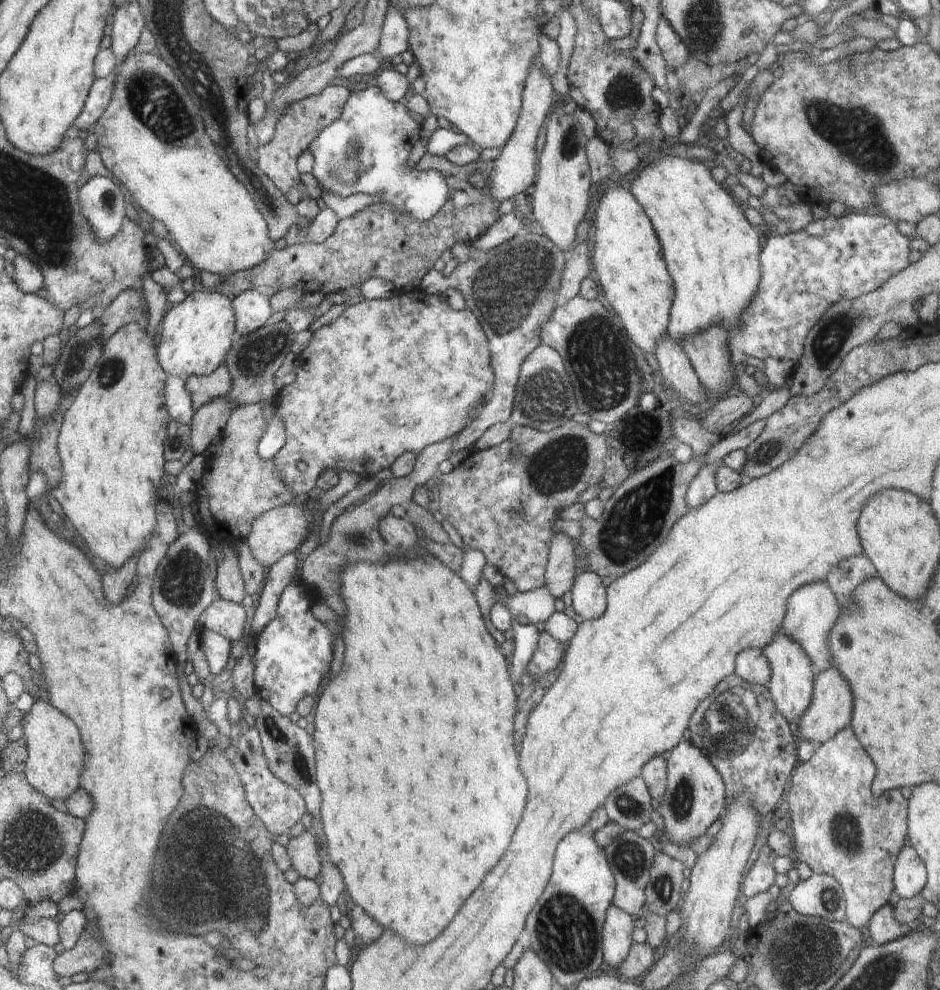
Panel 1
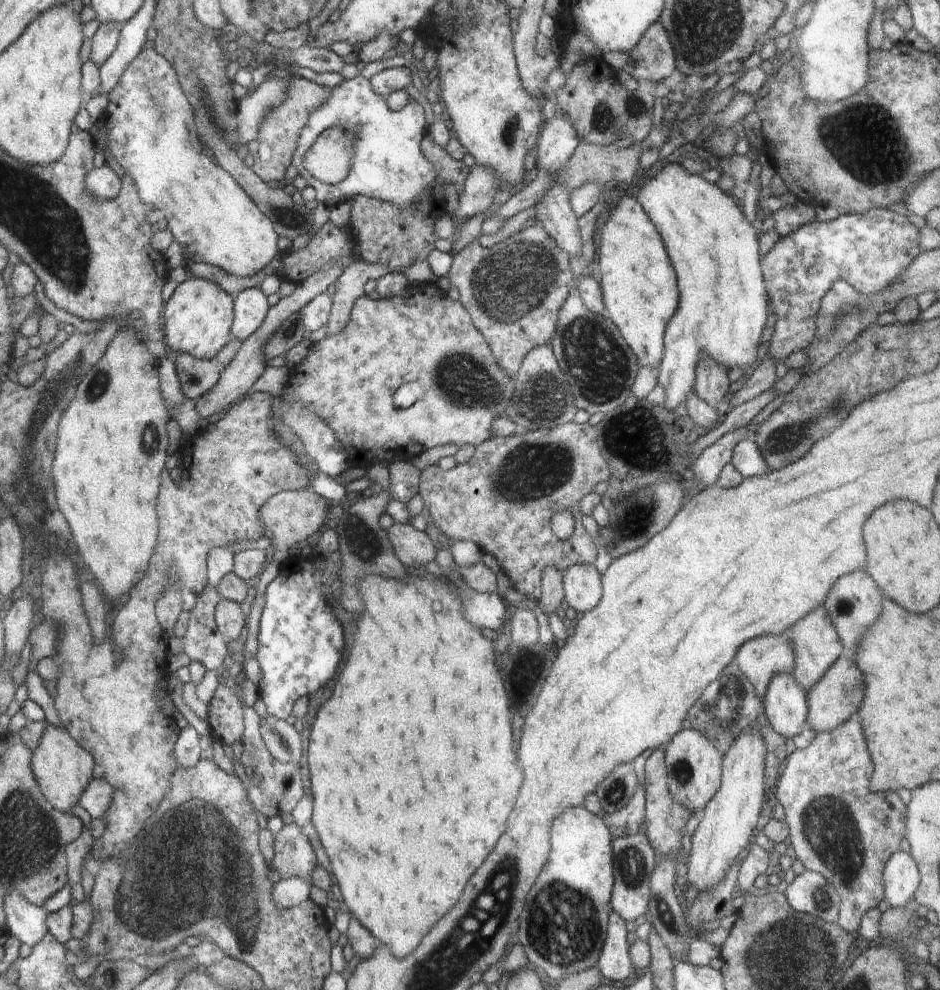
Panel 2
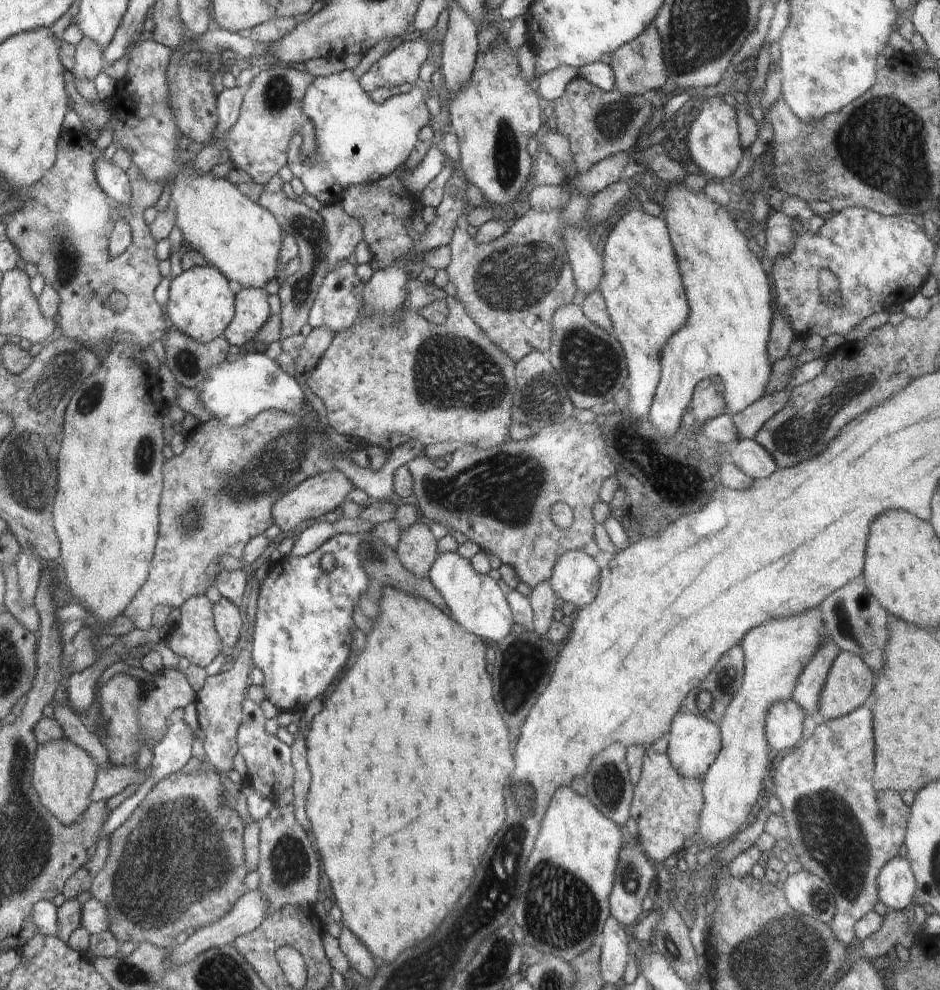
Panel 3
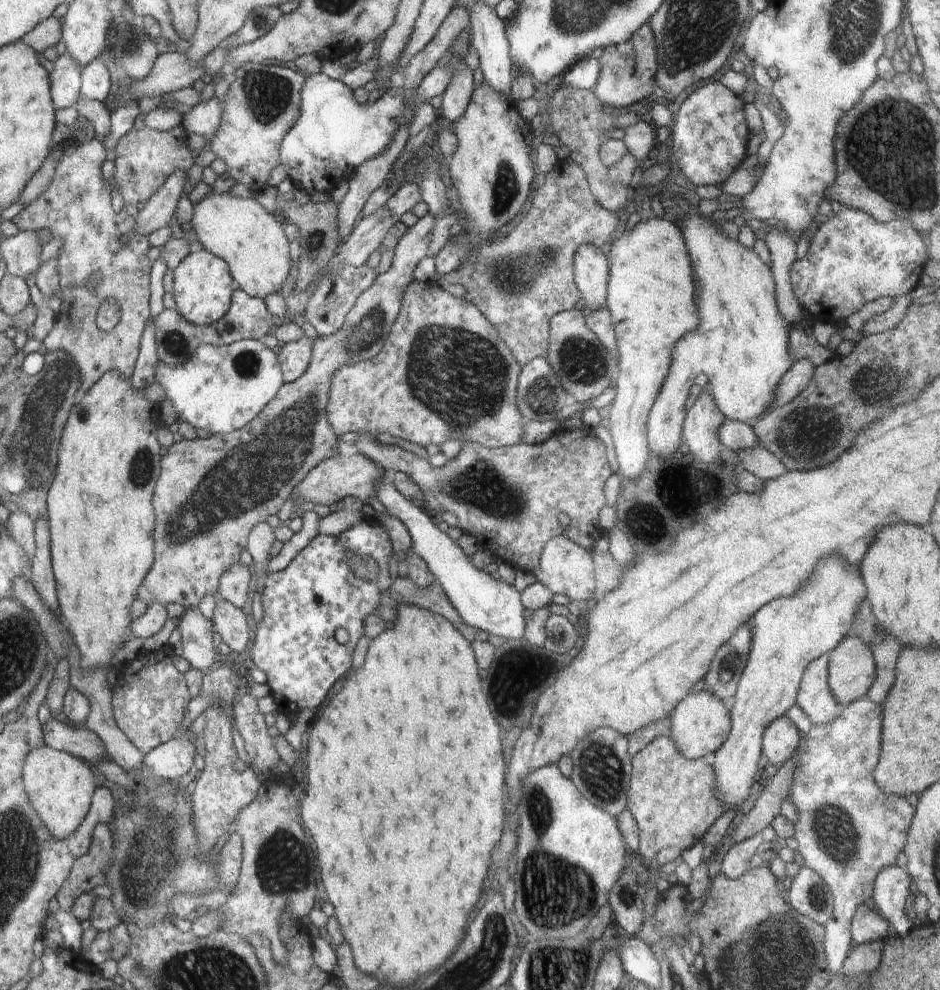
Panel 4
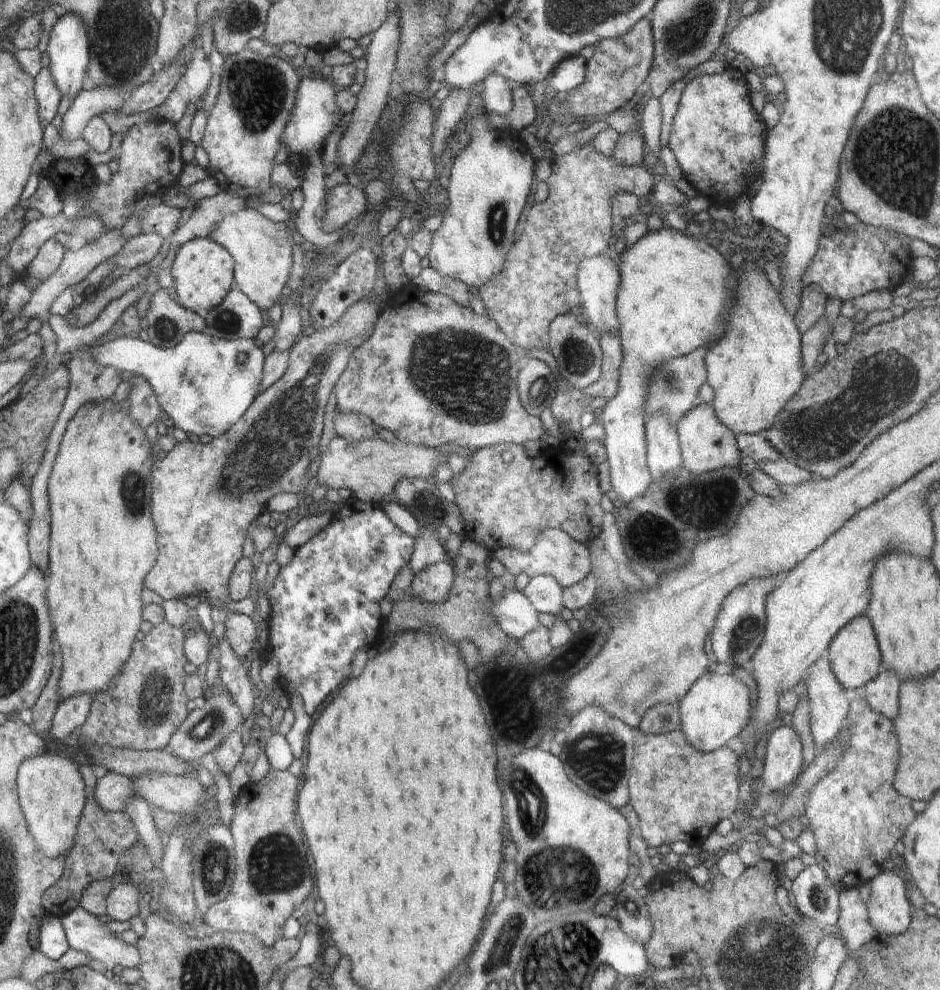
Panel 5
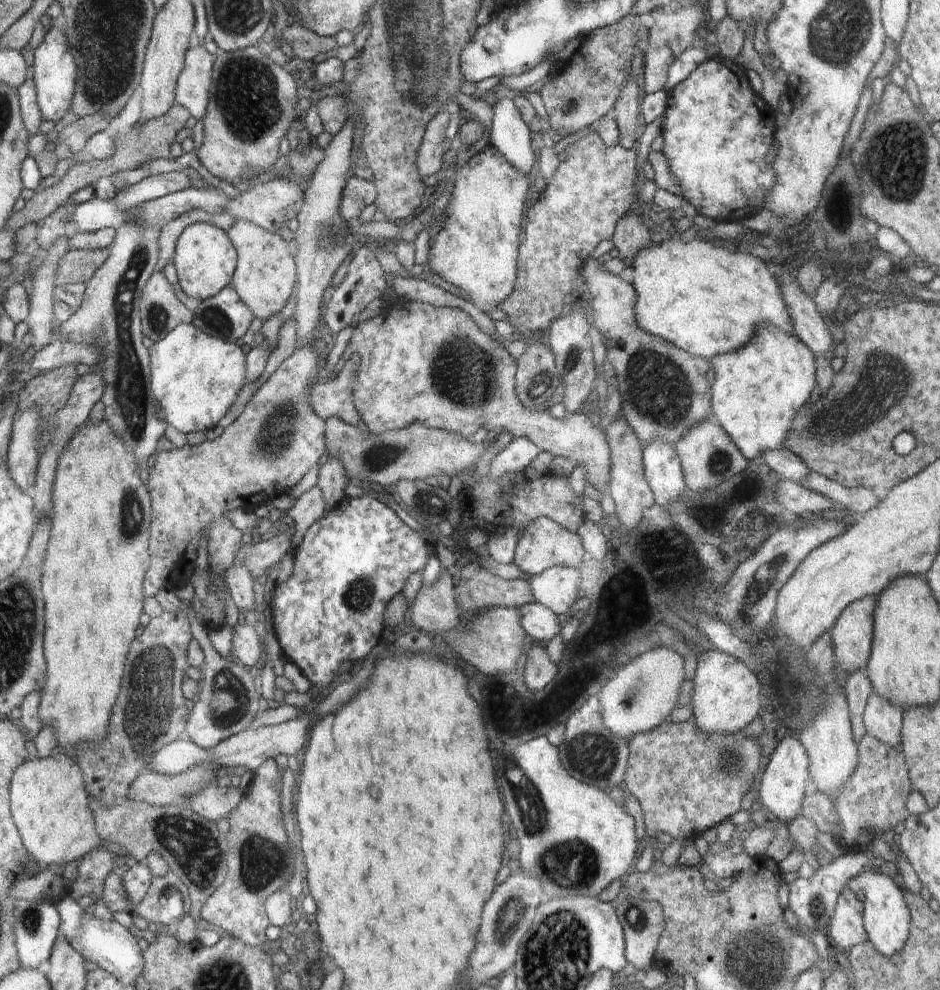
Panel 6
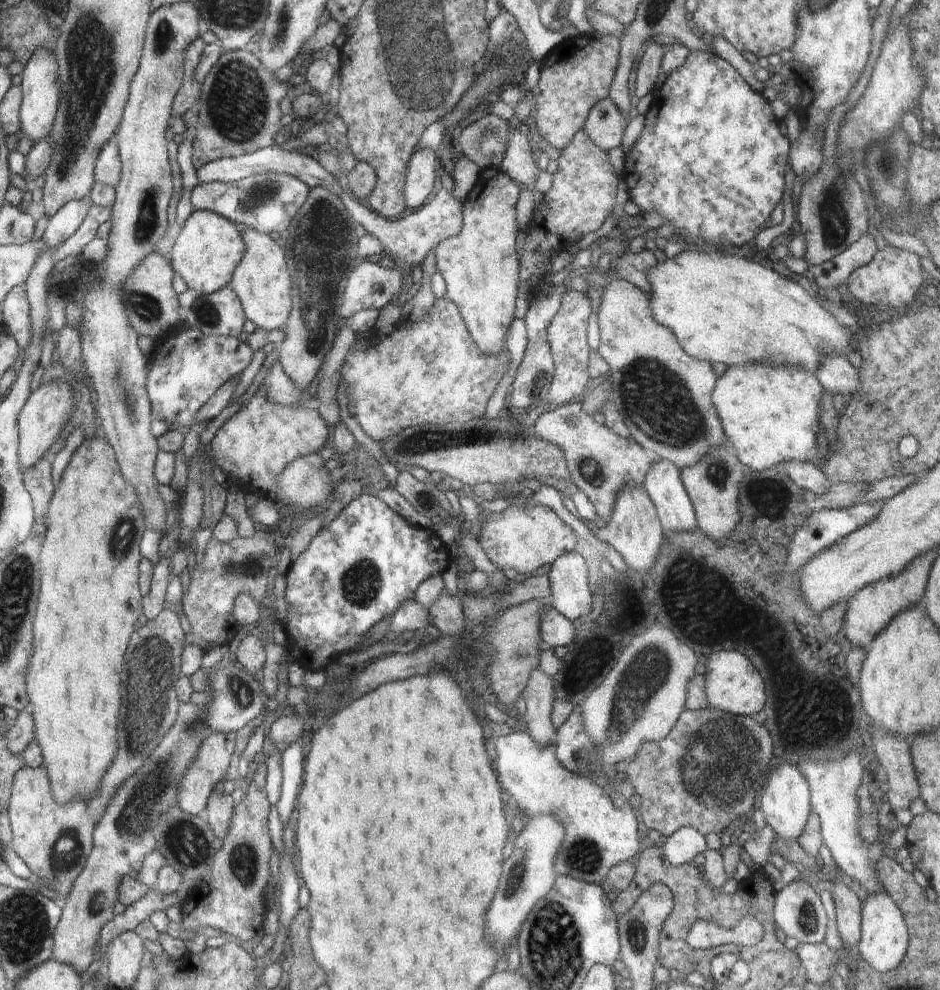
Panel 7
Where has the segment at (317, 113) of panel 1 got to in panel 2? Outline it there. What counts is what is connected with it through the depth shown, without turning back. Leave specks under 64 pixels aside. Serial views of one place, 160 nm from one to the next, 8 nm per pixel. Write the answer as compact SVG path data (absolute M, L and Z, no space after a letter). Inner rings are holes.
M305 78L286 80L286 100L276 106L272 112L266 114L266 120L262 122L258 136L252 142L243 146L244 154L250 154L254 159L252 170L262 182L278 182L284 180L286 168L290 166L292 154L297 151L297 143L300 141L301 131L305 129L306 122L309 122L310 114L322 106L332 94L332 89L321 86Z

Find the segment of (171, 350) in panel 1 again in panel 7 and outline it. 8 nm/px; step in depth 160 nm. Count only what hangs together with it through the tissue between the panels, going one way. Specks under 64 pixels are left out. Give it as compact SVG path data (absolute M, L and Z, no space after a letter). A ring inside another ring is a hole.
M194 211L188 220L175 232L176 239L171 250L174 270L184 278L188 288L194 288L202 295L224 289L233 278L237 266L245 256L245 242L236 224L214 211Z

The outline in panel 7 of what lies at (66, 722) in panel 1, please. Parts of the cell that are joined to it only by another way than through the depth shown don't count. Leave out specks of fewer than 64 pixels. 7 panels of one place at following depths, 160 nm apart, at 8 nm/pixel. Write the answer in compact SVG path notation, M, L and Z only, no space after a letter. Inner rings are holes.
M27 766L13 778L7 814L12 828L10 844L15 853L46 882L46 887L68 893L72 880L83 871L93 849L95 822L89 814L88 803L82 797L74 797L65 805L59 805L53 799L49 773L42 766L34 770Z

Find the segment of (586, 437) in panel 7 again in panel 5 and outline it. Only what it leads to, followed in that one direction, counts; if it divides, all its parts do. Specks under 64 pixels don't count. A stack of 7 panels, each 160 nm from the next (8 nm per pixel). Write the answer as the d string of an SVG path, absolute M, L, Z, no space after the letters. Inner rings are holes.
M421 289L416 294L408 294L408 298L402 304L390 304L390 306L383 308L369 341L366 341L365 345L359 346L354 351L348 366L345 368L345 372L341 374L340 380L334 385L335 408L342 410L342 412L348 410L371 418L378 429L386 428L386 430L390 430L401 441L408 441L418 445L424 444L433 449L438 449L449 442L464 446L470 450L481 449L489 444L497 444L498 442L524 444L525 441L535 441L542 437L545 426L542 425L539 417L528 414L521 405L516 384L517 374L522 361L521 352L518 351L513 342L510 342L509 338L506 338L506 335L498 328L493 318L488 315L474 313L470 306L463 306L457 303L454 296L449 297L442 293Z

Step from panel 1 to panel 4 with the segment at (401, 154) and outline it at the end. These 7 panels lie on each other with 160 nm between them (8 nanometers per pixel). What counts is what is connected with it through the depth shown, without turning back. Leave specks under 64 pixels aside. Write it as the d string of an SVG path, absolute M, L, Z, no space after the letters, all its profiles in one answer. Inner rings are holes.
M447 66L434 67L419 82L408 106L405 92L399 88L384 90L381 98L360 104L349 86L340 80L315 73L306 77L302 89L302 116L289 130L281 148L281 163L286 174L298 189L309 195L329 193L340 181L348 181L355 170L366 161L385 153L402 125L412 122L413 114L425 101L444 94L452 81L452 71Z

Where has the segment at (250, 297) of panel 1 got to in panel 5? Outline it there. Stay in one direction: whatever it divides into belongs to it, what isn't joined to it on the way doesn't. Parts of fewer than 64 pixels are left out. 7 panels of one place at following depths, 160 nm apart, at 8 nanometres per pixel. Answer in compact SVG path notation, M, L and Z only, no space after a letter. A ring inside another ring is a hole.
M236 286L216 309L205 314L206 326L203 333L229 341L243 338L256 340L258 330L264 326L262 312L258 307Z

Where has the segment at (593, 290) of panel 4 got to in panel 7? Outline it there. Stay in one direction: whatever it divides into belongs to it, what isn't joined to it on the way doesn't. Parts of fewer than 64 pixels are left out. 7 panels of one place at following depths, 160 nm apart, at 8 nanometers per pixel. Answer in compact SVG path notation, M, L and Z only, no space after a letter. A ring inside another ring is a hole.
M610 276L610 279L606 281L606 284L599 291L597 305L599 305L599 312L597 312L600 331L599 353L600 356L606 360L608 366L610 366L609 378L611 380L611 400L616 407L616 410L620 413L627 429L630 431L630 438L657 458L673 462L680 470L697 463L698 460L704 457L708 451L711 451L713 448L720 446L726 441L720 417L718 416L717 410L712 402L712 391L718 378L712 369L712 363L692 358L689 354L686 354L685 350L682 350L674 333L668 327L662 326L662 324L660 324L651 314L648 294L639 287L634 286L631 282L619 279L616 276Z

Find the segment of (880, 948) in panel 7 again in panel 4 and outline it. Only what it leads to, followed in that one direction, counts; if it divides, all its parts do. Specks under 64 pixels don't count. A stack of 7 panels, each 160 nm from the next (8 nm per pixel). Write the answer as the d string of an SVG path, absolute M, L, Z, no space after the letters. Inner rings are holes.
M898 865L884 867L873 886L877 912L891 924L894 936L903 937L916 924L906 916L906 904L914 894L913 882L907 869Z

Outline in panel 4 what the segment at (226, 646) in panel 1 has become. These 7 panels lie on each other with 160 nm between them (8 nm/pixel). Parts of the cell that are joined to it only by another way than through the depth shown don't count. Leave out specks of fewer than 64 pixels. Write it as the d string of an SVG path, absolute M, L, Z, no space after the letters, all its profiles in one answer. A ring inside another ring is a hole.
M199 605L186 609L177 627L180 630L182 657L192 667L207 672L219 663L220 657L212 643L215 632L213 622L201 613Z

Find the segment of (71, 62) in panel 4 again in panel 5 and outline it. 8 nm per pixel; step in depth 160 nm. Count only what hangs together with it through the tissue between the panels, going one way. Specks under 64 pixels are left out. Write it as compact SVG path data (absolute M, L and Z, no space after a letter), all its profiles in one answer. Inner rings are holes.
M49 66L44 67L35 77L35 94L37 95L38 110L40 111L41 123L46 126L53 122L62 100L63 94L56 86Z

